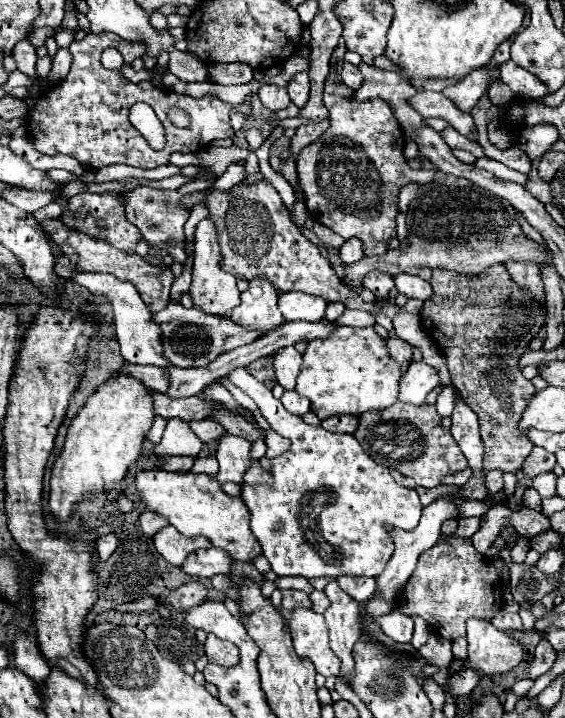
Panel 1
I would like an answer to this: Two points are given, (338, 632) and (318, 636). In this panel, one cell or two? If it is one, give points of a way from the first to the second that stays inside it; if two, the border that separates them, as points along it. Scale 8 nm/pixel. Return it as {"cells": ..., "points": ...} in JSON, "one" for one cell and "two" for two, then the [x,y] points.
{"cells":"two","points":[[324,614],[327,628],[329,631],[330,647],[332,648],[332,651],[339,657],[339,660],[341,660],[341,671],[339,674],[339,678]]}

